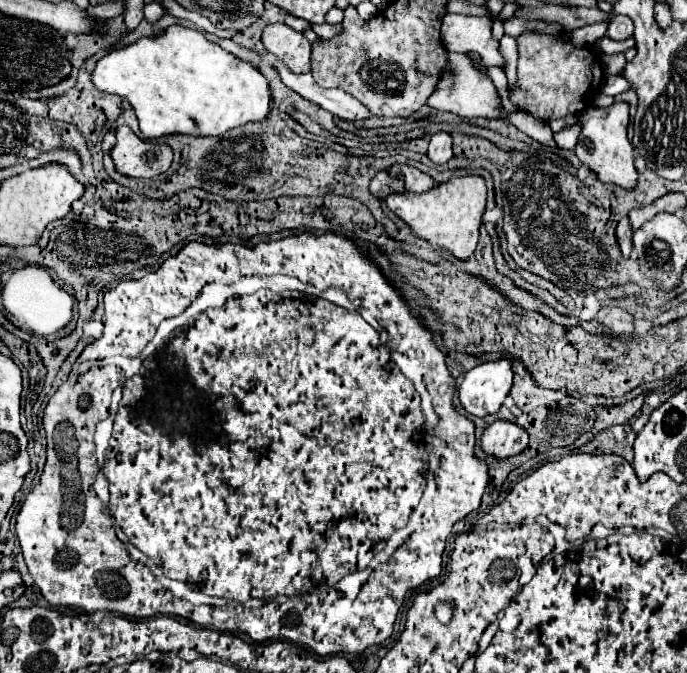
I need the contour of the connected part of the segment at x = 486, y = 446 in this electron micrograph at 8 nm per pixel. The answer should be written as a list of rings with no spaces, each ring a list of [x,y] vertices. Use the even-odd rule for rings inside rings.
[[[496,420],[484,430],[480,438],[480,446],[488,456],[500,460],[500,458],[520,454],[528,446],[528,434],[512,422]]]

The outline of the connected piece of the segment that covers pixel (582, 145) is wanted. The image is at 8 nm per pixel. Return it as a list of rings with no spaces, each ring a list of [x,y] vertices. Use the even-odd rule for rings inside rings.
[[[620,102],[610,108],[586,108],[580,114],[582,132],[580,142],[574,146],[574,152],[578,160],[590,168],[600,182],[604,184],[616,184],[620,188],[632,190],[638,182],[638,172],[634,168],[634,148],[626,136],[628,126],[628,104]]]

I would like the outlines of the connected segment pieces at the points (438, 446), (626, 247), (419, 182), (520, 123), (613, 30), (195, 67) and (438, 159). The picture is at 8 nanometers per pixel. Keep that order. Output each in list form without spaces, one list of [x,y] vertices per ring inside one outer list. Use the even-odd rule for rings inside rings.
[[[300,234],[300,236],[286,236],[286,238],[282,238],[282,240],[276,240],[276,242],[262,242],[262,244],[258,244],[258,246],[256,246],[256,248],[246,248],[246,246],[242,246],[242,244],[212,244],[212,246],[208,246],[208,244],[202,244],[202,242],[188,242],[188,244],[186,244],[186,246],[184,246],[184,248],[182,248],[182,250],[180,250],[180,252],[178,252],[178,254],[176,254],[176,256],[172,256],[172,258],[168,258],[168,260],[166,260],[166,262],[164,262],[164,264],[162,264],[162,266],[160,266],[160,268],[158,268],[158,270],[156,270],[156,272],[152,272],[152,274],[146,274],[146,276],[144,276],[144,278],[140,278],[140,280],[124,280],[124,282],[120,282],[120,284],[118,284],[118,286],[116,286],[116,288],[112,288],[112,290],[110,290],[110,292],[106,292],[106,294],[104,294],[104,310],[106,310],[106,314],[104,314],[104,334],[102,334],[102,338],[100,338],[100,340],[96,340],[96,341],[94,341],[94,342],[93,342],[93,343],[92,343],[92,344],[89,344],[89,345],[88,345],[88,346],[87,346],[87,347],[86,347],[86,348],[85,348],[85,349],[84,349],[84,350],[83,350],[83,352],[82,352],[82,353],[81,353],[81,354],[80,354],[80,356],[79,356],[79,357],[78,357],[78,359],[77,359],[77,360],[76,360],[76,362],[75,362],[75,363],[74,363],[74,364],[73,364],[73,366],[72,366],[72,370],[71,370],[71,373],[70,373],[70,375],[69,375],[69,380],[68,380],[68,382],[64,382],[64,384],[62,384],[62,386],[60,386],[60,388],[58,388],[58,390],[56,390],[56,394],[54,394],[54,396],[52,396],[52,398],[50,398],[50,402],[48,402],[48,406],[46,406],[46,410],[44,410],[44,416],[42,416],[42,424],[44,424],[44,430],[46,430],[46,464],[44,464],[44,470],[42,470],[42,476],[40,476],[40,482],[38,482],[38,484],[36,484],[36,486],[34,486],[34,490],[32,490],[32,492],[30,492],[30,494],[28,494],[28,496],[26,496],[26,500],[24,500],[24,504],[22,504],[22,508],[20,508],[20,512],[18,512],[18,516],[16,516],[16,536],[18,536],[18,538],[20,538],[20,546],[22,546],[22,556],[24,556],[24,562],[26,562],[26,566],[28,566],[28,572],[30,572],[30,576],[32,576],[32,578],[34,578],[34,582],[36,582],[36,584],[38,584],[38,588],[40,588],[40,592],[42,592],[42,596],[44,596],[44,600],[46,600],[46,602],[50,602],[50,604],[52,604],[52,606],[76,606],[76,608],[82,608],[82,610],[86,610],[86,612],[96,612],[96,610],[108,610],[108,612],[118,612],[118,614],[124,614],[124,616],[132,616],[132,618],[150,618],[150,616],[154,616],[154,614],[158,614],[158,610],[160,610],[160,612],[164,612],[164,615],[165,615],[165,614],[173,614],[173,615],[177,615],[177,616],[181,616],[181,617],[182,617],[182,618],[187,618],[187,619],[188,619],[188,620],[191,620],[191,621],[193,621],[193,622],[195,622],[195,623],[197,623],[197,624],[198,624],[198,625],[200,625],[200,626],[203,626],[203,627],[211,627],[211,628],[214,628],[214,629],[220,629],[220,630],[219,630],[219,631],[222,631],[222,632],[227,632],[227,631],[230,631],[230,632],[231,632],[231,633],[234,633],[234,632],[237,632],[237,631],[238,631],[238,632],[244,632],[244,634],[248,634],[248,636],[250,636],[250,638],[252,638],[252,640],[254,640],[254,642],[264,642],[264,640],[270,640],[270,638],[288,638],[288,640],[290,640],[290,642],[294,642],[294,644],[302,644],[302,646],[308,646],[308,648],[312,648],[312,650],[314,650],[314,652],[316,652],[316,654],[320,654],[320,656],[328,656],[328,654],[342,654],[342,652],[350,652],[350,654],[360,654],[360,652],[362,652],[362,650],[366,650],[366,648],[368,648],[368,646],[374,646],[374,644],[380,644],[380,642],[384,642],[384,640],[386,640],[386,638],[390,638],[390,634],[392,634],[392,628],[394,628],[394,620],[396,620],[396,614],[398,614],[398,610],[400,610],[400,606],[402,606],[402,600],[404,600],[404,594],[406,594],[406,592],[408,592],[408,590],[414,590],[414,588],[418,588],[418,586],[422,586],[422,584],[424,584],[424,582],[426,582],[426,580],[430,580],[430,578],[434,578],[434,576],[438,576],[438,574],[440,574],[440,570],[442,570],[442,552],[444,552],[444,546],[446,546],[446,538],[448,538],[448,537],[449,537],[449,535],[450,535],[450,534],[451,534],[451,530],[452,530],[452,526],[454,526],[454,522],[458,522],[458,520],[462,520],[462,518],[464,518],[464,516],[466,516],[466,514],[470,514],[470,512],[472,512],[472,510],[476,510],[476,508],[478,508],[478,506],[480,506],[480,500],[482,500],[482,494],[484,494],[484,490],[486,490],[486,486],[488,486],[488,466],[486,466],[486,462],[482,462],[482,460],[478,460],[478,458],[476,458],[476,456],[474,456],[474,424],[472,424],[472,422],[470,422],[470,420],[468,420],[468,418],[466,418],[466,416],[462,416],[462,414],[456,414],[456,410],[454,410],[454,406],[452,406],[452,398],[454,398],[454,396],[456,396],[456,388],[454,388],[454,386],[456,386],[456,382],[454,382],[454,380],[452,380],[452,376],[450,376],[450,370],[448,370],[448,366],[446,366],[446,362],[444,362],[444,354],[442,354],[442,352],[440,352],[440,350],[438,350],[438,348],[436,348],[436,346],[434,346],[434,342],[432,342],[432,332],[430,332],[430,330],[426,330],[426,328],[424,328],[424,326],[422,326],[422,324],[420,324],[420,320],[418,320],[418,318],[416,318],[416,316],[414,316],[414,314],[412,314],[412,312],[410,312],[410,310],[408,310],[408,306],[406,306],[406,302],[404,302],[404,300],[402,300],[402,298],[400,298],[400,294],[398,294],[398,292],[396,292],[396,290],[394,290],[394,288],[392,288],[392,286],[390,286],[390,284],[388,284],[388,282],[386,282],[386,280],[384,280],[384,276],[382,276],[382,274],[380,274],[380,270],[378,270],[378,266],[376,266],[376,264],[372,264],[372,262],[370,262],[370,260],[368,260],[368,258],[366,258],[366,256],[364,256],[364,254],[360,254],[360,248],[358,248],[358,246],[356,246],[356,244],[354,244],[354,242],[350,242],[350,240],[346,240],[346,238],[344,238],[344,236],[336,236],[336,234],[322,234],[322,236],[312,236],[312,234]],[[286,290],[291,290],[291,291],[295,291],[295,290],[296,290],[296,291],[298,291],[298,290],[300,290],[300,292],[306,292],[306,294],[296,294],[296,296],[292,296],[292,294],[274,294],[274,292],[275,292],[275,293],[278,293],[278,292],[283,292],[283,291],[286,291]],[[326,290],[333,290],[333,292],[332,292],[332,293],[333,293],[333,296],[332,296],[332,297],[331,297],[331,298],[332,298],[332,300],[331,300],[331,299],[330,299],[330,301],[331,301],[331,302],[328,302],[328,300],[326,300],[326,299],[325,299],[325,298],[324,298],[324,297],[321,297],[321,296],[322,296],[322,293],[323,293],[323,292],[324,292],[324,291],[326,291]],[[339,293],[341,293],[341,295],[342,295],[342,296],[344,296],[344,297],[345,297],[345,299],[346,299],[346,303],[345,303],[345,305],[344,305],[344,304],[342,304],[342,305],[337,305],[337,304],[332,304],[332,302],[333,302],[333,303],[334,303],[334,302],[337,302],[337,299],[339,299],[339,298],[337,298],[337,297],[339,297],[339,295],[338,295],[338,294],[339,294]],[[150,355],[154,355],[154,356],[152,356],[152,360],[150,360],[150,362],[148,362],[148,364],[146,364],[146,366],[144,366],[144,370],[142,370],[142,374],[140,374],[140,380],[142,380],[142,386],[140,386],[140,388],[138,388],[138,390],[142,390],[142,396],[140,396],[140,398],[136,398],[136,400],[132,400],[132,398],[130,398],[130,392],[132,392],[132,390],[130,390],[130,388],[128,388],[128,386],[130,386],[130,384],[126,384],[126,386],[124,386],[124,396],[122,396],[122,390],[123,390],[123,385],[124,385],[124,383],[125,383],[125,381],[126,381],[126,380],[127,380],[127,379],[129,379],[129,378],[131,378],[131,377],[132,377],[132,376],[134,376],[134,375],[136,375],[136,374],[139,374],[139,373],[140,373],[140,367],[141,367],[141,365],[142,365],[142,361],[144,361],[144,360],[145,360],[145,359],[146,359],[146,358],[147,358],[147,357],[148,357],[148,356],[150,356]],[[93,367],[98,367],[98,369],[104,369],[104,370],[105,370],[105,373],[106,373],[106,378],[105,378],[105,379],[106,379],[106,380],[105,380],[105,382],[106,382],[106,384],[105,384],[105,390],[88,390],[88,386],[84,386],[84,384],[82,384],[82,380],[78,380],[78,382],[75,382],[75,381],[76,381],[76,380],[77,380],[77,379],[78,379],[78,377],[79,377],[79,376],[80,376],[80,375],[81,375],[81,374],[82,374],[82,373],[85,373],[85,372],[87,372],[87,371],[89,371],[89,370],[90,370],[90,369],[91,369],[91,368],[93,368]],[[198,420],[200,420],[200,422],[202,422],[202,424],[204,424],[204,428],[198,428]],[[72,434],[74,434],[74,436],[76,436],[76,440],[78,440],[78,448],[76,448],[76,458],[72,458]],[[103,466],[104,466],[104,474],[106,474],[106,478],[108,478],[108,480],[110,480],[110,504],[108,504],[108,508],[110,508],[110,512],[108,512],[108,508],[106,508],[106,506],[104,506],[104,504],[102,504],[102,502],[100,502],[100,500],[98,500],[98,496],[96,496],[96,494],[94,494],[94,492],[92,492],[92,484],[94,484],[94,480],[96,480],[96,474],[100,474],[100,472],[98,472],[98,471],[102,471],[102,468],[103,468]],[[424,468],[427,468],[427,471],[426,471],[426,472],[425,472],[425,473],[429,473],[429,472],[430,472],[430,473],[434,473],[434,482],[435,482],[435,483],[436,483],[436,486],[435,486],[435,489],[434,489],[434,491],[432,491],[432,492],[426,492],[426,491],[425,491],[425,492],[424,492],[424,489],[425,489],[425,485],[426,485],[426,484],[425,484],[425,477],[424,477]],[[420,498],[421,498],[421,500],[423,500],[423,501],[424,501],[424,502],[425,502],[425,504],[424,504],[424,505],[425,505],[425,506],[426,506],[426,505],[427,505],[427,510],[425,510],[425,512],[424,512],[424,514],[423,514],[423,515],[422,515],[422,519],[421,519],[421,522],[420,522],[420,523],[419,523],[419,524],[418,524],[418,525],[417,525],[417,526],[416,526],[416,530],[414,530],[414,532],[412,532],[412,534],[410,534],[410,536],[408,536],[408,538],[406,538],[406,540],[404,540],[404,544],[402,544],[402,546],[398,546],[398,548],[396,548],[396,550],[394,550],[394,554],[392,554],[392,556],[390,556],[390,560],[388,560],[388,562],[386,562],[386,564],[381,564],[381,565],[378,565],[378,566],[374,566],[374,568],[373,568],[373,570],[372,570],[372,571],[371,571],[371,572],[370,572],[370,576],[368,576],[368,580],[366,580],[366,582],[364,582],[364,586],[362,586],[362,590],[360,590],[360,594],[358,594],[358,598],[356,598],[356,600],[354,600],[354,602],[352,602],[352,604],[350,604],[350,606],[346,606],[346,602],[342,602],[342,598],[344,598],[344,594],[342,594],[342,593],[341,593],[341,592],[340,592],[340,591],[337,591],[337,590],[336,590],[336,589],[335,589],[335,588],[334,588],[334,587],[331,587],[331,588],[329,588],[329,589],[328,589],[328,591],[320,591],[320,590],[319,590],[319,589],[314,589],[314,588],[316,588],[316,586],[320,586],[320,584],[328,584],[328,586],[334,586],[334,584],[336,584],[336,582],[338,582],[338,580],[340,580],[340,578],[344,578],[344,576],[346,576],[346,574],[350,574],[350,572],[354,572],[354,570],[362,570],[362,568],[366,568],[366,566],[368,566],[368,564],[369,564],[369,566],[370,566],[370,565],[371,565],[371,564],[372,564],[372,562],[371,562],[371,563],[370,563],[370,560],[372,560],[372,558],[373,558],[373,560],[374,560],[374,558],[375,558],[375,557],[374,557],[374,554],[376,554],[376,552],[380,552],[380,550],[382,550],[382,548],[384,548],[384,544],[386,544],[386,540],[388,540],[388,538],[390,538],[390,536],[392,536],[392,534],[394,534],[394,532],[396,532],[396,530],[400,530],[400,528],[404,528],[404,526],[406,526],[406,522],[408,522],[408,516],[410,516],[410,512],[412,512],[412,510],[414,510],[414,506],[416,506],[416,504],[418,504],[418,502],[420,502]],[[110,514],[112,514],[112,516],[114,516],[114,518],[116,518],[116,522],[118,522],[118,524],[120,524],[120,526],[122,526],[122,530],[124,530],[124,532],[126,532],[126,536],[128,536],[128,538],[130,538],[130,542],[132,542],[132,544],[134,544],[134,546],[136,546],[136,548],[138,548],[138,550],[142,550],[142,552],[144,552],[144,554],[146,554],[146,556],[148,556],[148,559],[147,559],[147,560],[145,560],[145,561],[151,561],[151,566],[150,566],[150,565],[149,565],[149,564],[147,564],[147,565],[146,565],[146,564],[140,564],[140,562],[134,562],[134,560],[132,560],[132,558],[130,558],[130,552],[128,552],[128,548],[126,548],[126,546],[124,546],[124,544],[122,544],[122,542],[120,542],[120,540],[118,540],[118,536],[116,536],[116,532],[114,532],[114,526],[112,526],[112,518],[110,518]]]
[[[622,218],[622,220],[618,222],[616,238],[618,238],[618,244],[620,244],[620,250],[622,250],[624,258],[628,258],[630,252],[632,252],[632,228],[630,228],[628,218]]]
[[[394,164],[388,174],[392,178],[400,178],[404,180],[404,186],[406,186],[406,192],[414,192],[414,194],[422,194],[422,192],[428,192],[430,188],[434,188],[434,180],[420,172],[418,168],[412,168],[412,166],[406,166],[406,164]]]
[[[503,107],[500,108],[502,115],[506,118],[508,123],[513,124],[519,130],[538,141],[539,143],[555,148],[555,141],[553,139],[553,132],[548,123],[535,119],[527,112],[515,111],[513,113],[507,112]]]
[[[614,16],[614,20],[608,26],[608,38],[614,40],[628,40],[634,34],[634,24],[628,16]]]
[[[170,26],[164,34],[154,38],[140,38],[136,44],[108,52],[94,68],[94,84],[102,92],[118,94],[126,98],[138,118],[140,132],[148,140],[156,140],[168,134],[188,134],[188,136],[222,136],[224,132],[238,128],[248,122],[260,122],[270,114],[270,86],[268,80],[244,60],[222,50],[218,44],[212,44],[204,34]]]
[[[448,132],[434,134],[426,156],[432,160],[432,164],[446,164],[452,158],[452,136]]]

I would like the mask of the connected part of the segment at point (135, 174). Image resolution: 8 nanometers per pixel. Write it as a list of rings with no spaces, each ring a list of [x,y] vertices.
[[[128,126],[116,128],[116,146],[110,152],[116,172],[128,178],[154,178],[172,164],[170,146],[140,140]]]

